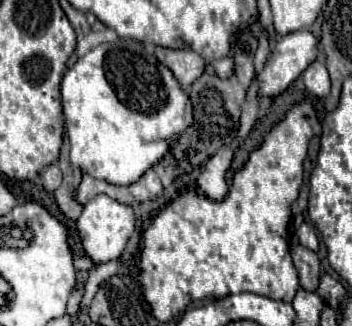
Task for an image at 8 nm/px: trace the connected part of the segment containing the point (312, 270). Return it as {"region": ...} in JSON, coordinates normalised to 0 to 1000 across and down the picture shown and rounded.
{"region":[[[835,755],[830,761],[830,798],[835,798],[835,816],[847,822],[847,840],[852,840],[852,877],[875,896],[898,896],[903,871],[909,871],[909,798],[903,785],[864,761],[864,755]]]}

